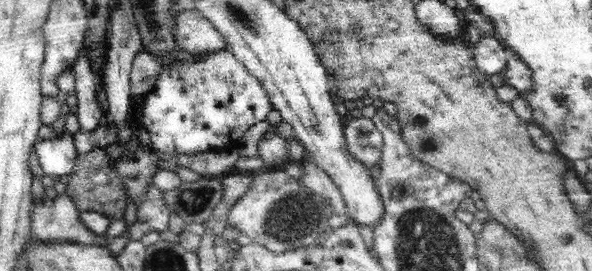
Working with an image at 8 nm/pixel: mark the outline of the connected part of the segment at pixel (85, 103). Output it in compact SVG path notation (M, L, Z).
M81 47L70 71L75 77L75 96L72 102L77 106L78 122L83 130L95 131L105 112L99 108L97 103L99 77L93 74L86 47Z

